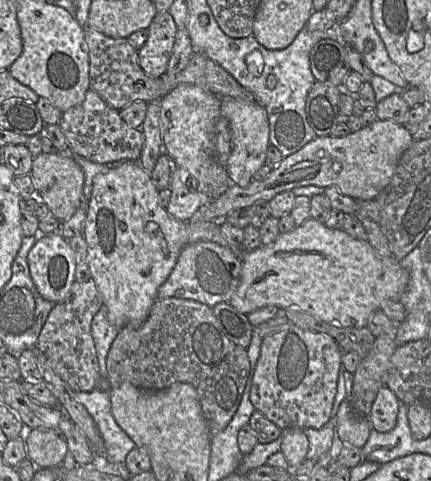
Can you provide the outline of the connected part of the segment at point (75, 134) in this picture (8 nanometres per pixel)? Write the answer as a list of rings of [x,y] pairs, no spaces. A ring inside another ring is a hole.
[[[92,88],[86,92],[81,104],[62,113],[58,125],[72,151],[89,161],[107,164],[140,159],[144,142],[142,131],[127,125],[120,111],[109,106]]]

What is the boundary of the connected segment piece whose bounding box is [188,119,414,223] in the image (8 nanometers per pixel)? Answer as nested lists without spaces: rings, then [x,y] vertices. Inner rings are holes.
[[[379,119],[345,137],[315,137],[299,151],[283,158],[264,180],[252,180],[247,187],[231,184],[216,200],[202,205],[188,221],[224,223],[225,217],[236,209],[248,208],[257,202],[269,202],[281,192],[310,185],[323,188],[335,186],[354,200],[374,200],[390,183],[402,154],[413,140],[403,124]]]

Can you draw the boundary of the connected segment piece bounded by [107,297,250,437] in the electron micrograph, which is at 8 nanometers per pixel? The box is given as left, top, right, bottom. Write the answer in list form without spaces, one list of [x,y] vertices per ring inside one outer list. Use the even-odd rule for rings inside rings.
[[[175,297],[157,299],[142,324],[120,329],[107,355],[107,379],[111,388],[118,387],[122,382],[146,390],[161,390],[177,382],[192,384],[198,393],[211,437],[224,430],[237,411],[249,370],[247,349],[228,339],[213,308],[194,300]]]

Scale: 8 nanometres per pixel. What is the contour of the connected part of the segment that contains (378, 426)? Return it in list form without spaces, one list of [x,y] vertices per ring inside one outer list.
[[[387,387],[379,389],[372,404],[369,422],[373,429],[387,433],[394,429],[399,411],[397,396]]]

